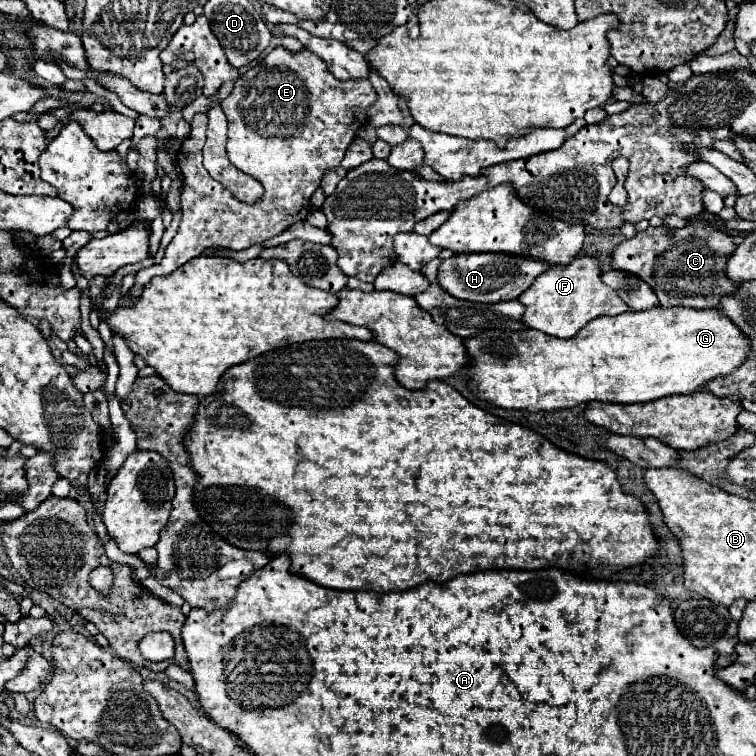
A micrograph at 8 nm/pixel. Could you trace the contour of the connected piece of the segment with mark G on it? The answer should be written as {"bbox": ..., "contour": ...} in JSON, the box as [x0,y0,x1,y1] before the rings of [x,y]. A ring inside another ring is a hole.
{"bbox":[465,306,751,410],"contour":[[[655,306],[643,312],[623,312],[619,316],[599,316],[581,328],[573,338],[555,338],[537,330],[507,332],[485,330],[465,340],[471,358],[471,388],[481,400],[509,410],[559,410],[581,402],[617,402],[635,404],[651,402],[663,396],[693,394],[707,390],[711,378],[735,372],[751,352],[751,340],[739,332],[721,310],[687,310],[681,306]]]}

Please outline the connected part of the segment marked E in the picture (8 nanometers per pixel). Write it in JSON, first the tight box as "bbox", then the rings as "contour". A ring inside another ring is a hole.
{"bbox":[131,46,375,302],"contour":[[[279,46],[265,56],[263,64],[253,66],[239,76],[229,98],[221,102],[229,120],[227,154],[237,168],[255,176],[265,186],[263,200],[253,206],[241,204],[219,182],[213,182],[203,166],[201,152],[207,116],[195,114],[191,120],[191,134],[185,138],[181,154],[177,156],[183,174],[183,218],[175,238],[165,248],[163,260],[135,274],[135,284],[131,288],[133,302],[139,300],[147,280],[177,270],[191,258],[197,258],[205,248],[221,246],[245,250],[253,244],[263,244],[285,232],[291,224],[305,220],[311,194],[319,188],[323,174],[341,164],[357,130],[367,124],[367,106],[371,106],[375,98],[375,88],[367,78],[339,82],[327,70],[325,62],[307,48],[291,52]]]}

